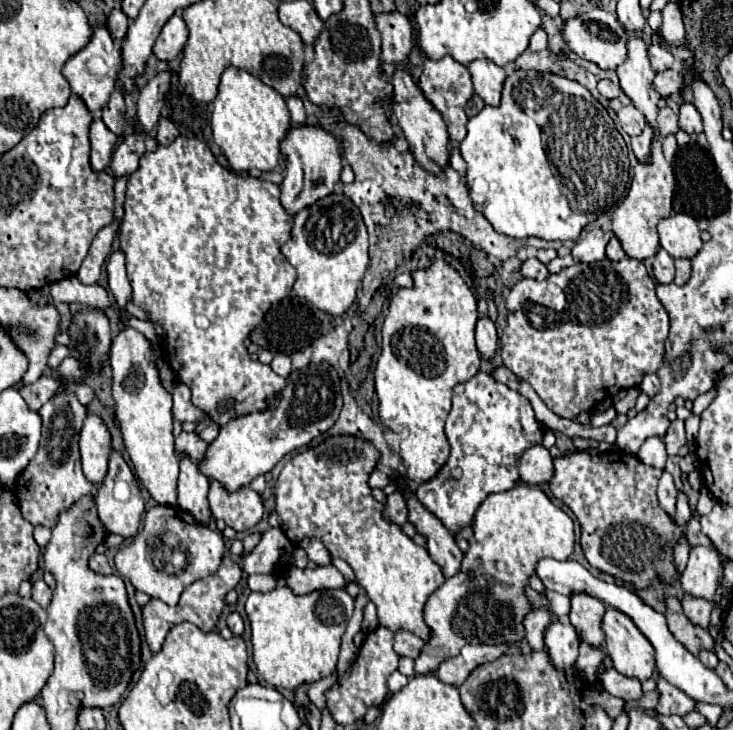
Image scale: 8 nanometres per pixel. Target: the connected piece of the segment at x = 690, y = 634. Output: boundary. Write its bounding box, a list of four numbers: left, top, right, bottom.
[667,598,715,656]

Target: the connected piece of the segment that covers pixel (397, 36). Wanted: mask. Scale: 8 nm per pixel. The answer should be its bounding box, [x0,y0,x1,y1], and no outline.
[375,10,413,64]

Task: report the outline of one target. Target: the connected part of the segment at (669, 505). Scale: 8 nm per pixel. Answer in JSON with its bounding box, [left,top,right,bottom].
[657,468,677,516]

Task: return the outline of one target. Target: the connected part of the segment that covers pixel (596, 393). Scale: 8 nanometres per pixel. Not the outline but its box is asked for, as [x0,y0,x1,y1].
[501,258,669,420]

